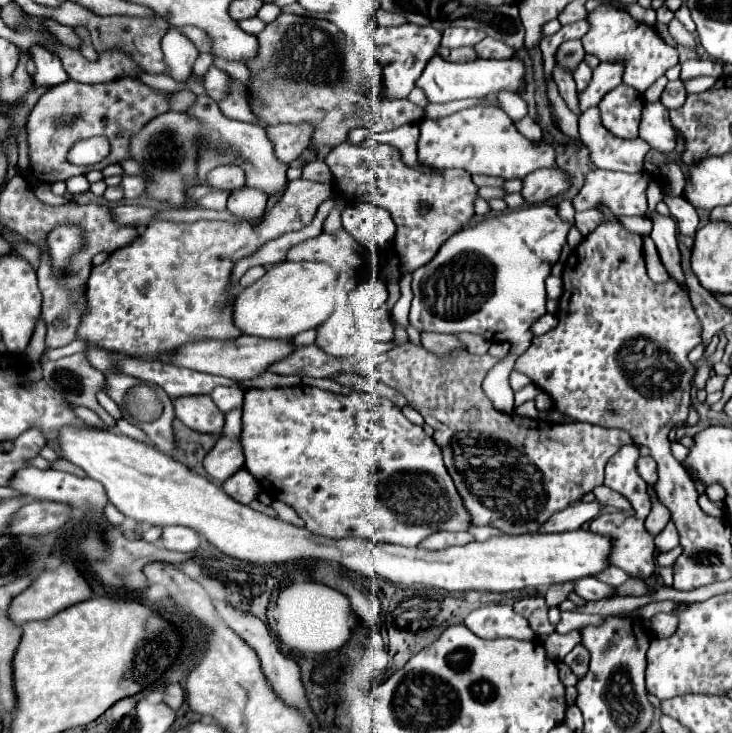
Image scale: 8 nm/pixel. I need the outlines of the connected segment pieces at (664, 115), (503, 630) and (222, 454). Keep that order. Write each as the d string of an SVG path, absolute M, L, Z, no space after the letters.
M643 101L643 115L639 125L639 137L645 139L655 151L671 155L677 145L677 131L671 125L669 109L661 101Z
M483 605L465 617L465 625L483 639L497 639L497 637L511 637L519 641L535 639L535 633L519 617L511 605Z
M219 437L215 447L205 455L203 467L207 475L213 479L213 483L223 485L231 477L231 473L237 473L243 467L243 449L239 441L231 441L225 437Z

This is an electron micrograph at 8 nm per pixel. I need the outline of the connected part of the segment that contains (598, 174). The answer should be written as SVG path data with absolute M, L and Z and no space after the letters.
M601 169L591 171L585 177L585 185L581 187L581 191L573 197L573 207L575 211L587 211L587 209L595 209L595 207L607 207L611 209L613 215L645 215L647 211L647 197L645 197L645 187L649 181L658 180L657 176L641 171L635 174L623 172L614 172Z

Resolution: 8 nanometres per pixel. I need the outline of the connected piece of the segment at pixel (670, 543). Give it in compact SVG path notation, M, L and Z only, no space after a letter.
M670 520L666 527L655 537L655 545L661 552L667 552L679 545L679 533L675 524Z

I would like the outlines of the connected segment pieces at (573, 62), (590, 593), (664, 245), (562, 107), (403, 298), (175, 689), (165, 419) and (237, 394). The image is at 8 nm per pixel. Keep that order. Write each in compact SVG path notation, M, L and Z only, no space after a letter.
M579 39L565 41L559 45L559 49L555 53L555 65L569 69L569 71L575 71L579 67L579 63L583 61L583 57L585 57L585 49Z
M587 577L587 579L579 579L575 583L574 591L584 600L588 600L588 598L608 598L613 591L613 587L607 585L607 583L601 583L593 577Z
M653 211L649 215L651 223L653 223L653 229L651 229L651 239L655 241L657 245L657 251L659 251L659 257L667 269L667 273L683 283L683 273L681 273L681 257L679 257L679 249L677 249L677 225L675 221L669 217L669 215L661 215L657 211Z
M552 76L544 78L549 80L547 83L547 94L561 131L581 141L578 131L578 116L569 110L561 98Z
M411 275L401 279L399 281L399 287L401 287L401 295L393 307L393 315L391 315L391 321L395 325L401 325L403 329L407 329L409 325L409 305L411 305Z
M169 683L169 685L163 689L163 701L165 701L171 709L177 711L177 709L181 707L183 699L185 699L185 691L183 691L183 687L181 687L179 683Z
M167 397L167 407L163 409L163 413L161 413L159 419L155 419L155 421L151 421L151 423L137 423L137 425L147 433L147 437L151 439L151 443L153 443L157 449L169 453L169 451L173 449L173 429L171 429L171 421L173 421L173 419L175 419L173 403L171 403L171 399Z
M215 387L209 397L213 399L213 403L215 403L223 413L227 413L227 411L243 405L243 395L245 395L245 393L243 393L241 389L235 389L235 387Z

